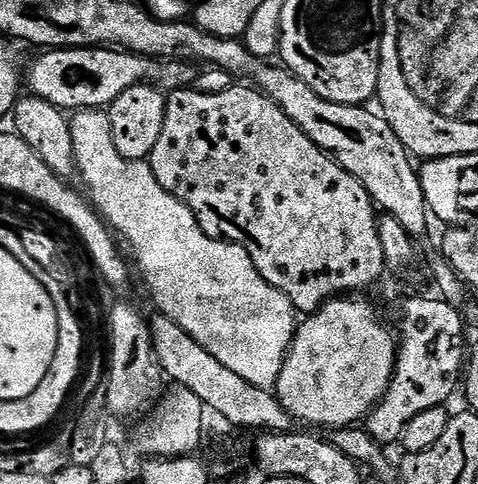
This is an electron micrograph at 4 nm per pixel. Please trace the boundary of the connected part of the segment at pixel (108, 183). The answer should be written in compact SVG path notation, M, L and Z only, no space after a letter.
M103 110L77 111L71 116L70 122L76 171L81 181L88 186L87 198L126 247L128 242L127 250L130 255L132 250L135 270L136 267L140 270L156 302L155 310L170 317L170 321L182 325L182 329L186 329L186 333L190 333L190 337L194 337L194 341L198 341L206 353L218 357L218 361L222 361L226 369L238 373L242 381L250 381L250 385L259 387L275 388L278 373L298 326L298 315L289 299L274 289L274 285L270 285L262 273L258 273L250 253L246 253L242 245L227 242L223 238L212 239L202 233L194 213L190 213L188 206L178 201L178 197L166 193L166 189L158 185L158 177L154 177L150 165L137 165L124 159L118 149L114 149L110 121Z

